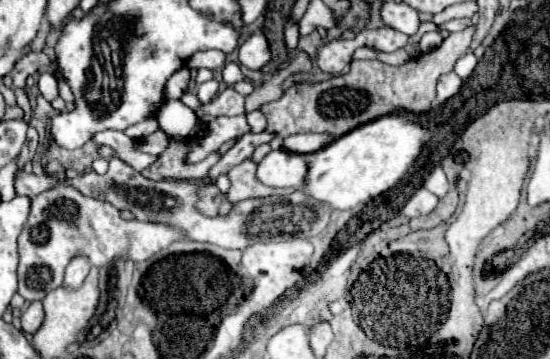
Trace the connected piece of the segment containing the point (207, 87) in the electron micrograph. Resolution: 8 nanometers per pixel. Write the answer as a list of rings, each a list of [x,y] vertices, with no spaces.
[[[211,79],[211,81],[205,81],[197,87],[197,97],[201,103],[209,103],[217,95],[217,91],[219,91],[219,83],[215,79]]]

